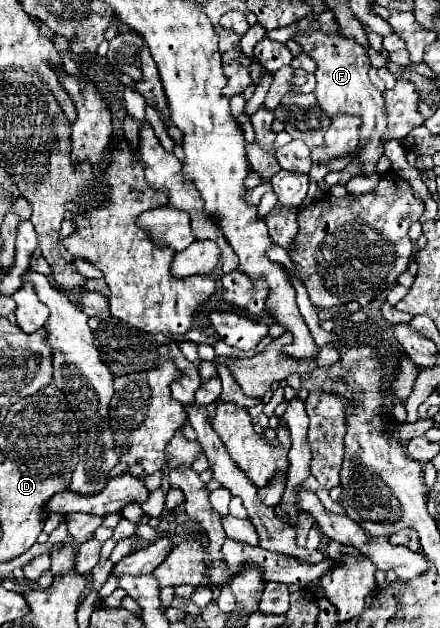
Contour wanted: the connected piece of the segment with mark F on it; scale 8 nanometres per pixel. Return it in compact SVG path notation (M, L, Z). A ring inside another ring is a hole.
M298 32L292 36L294 42L302 46L302 50L316 62L316 88L314 96L318 100L318 106L322 114L326 114L330 120L334 120L340 114L358 116L362 120L360 124L360 150L354 154L352 162L358 160L362 174L370 176L376 172L378 160L384 156L384 142L382 136L386 132L386 108L384 108L384 96L380 90L376 90L368 78L368 54L366 50L356 44L350 38L344 38L340 34L322 34L322 32Z

